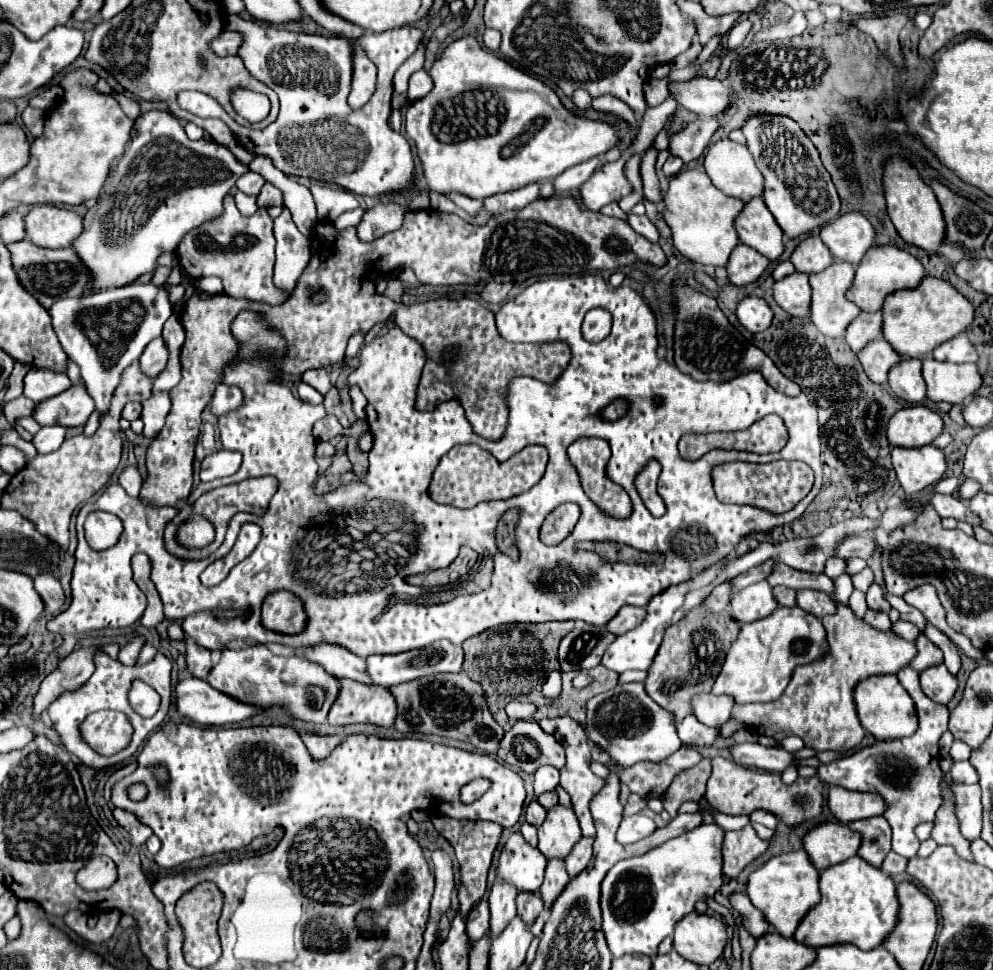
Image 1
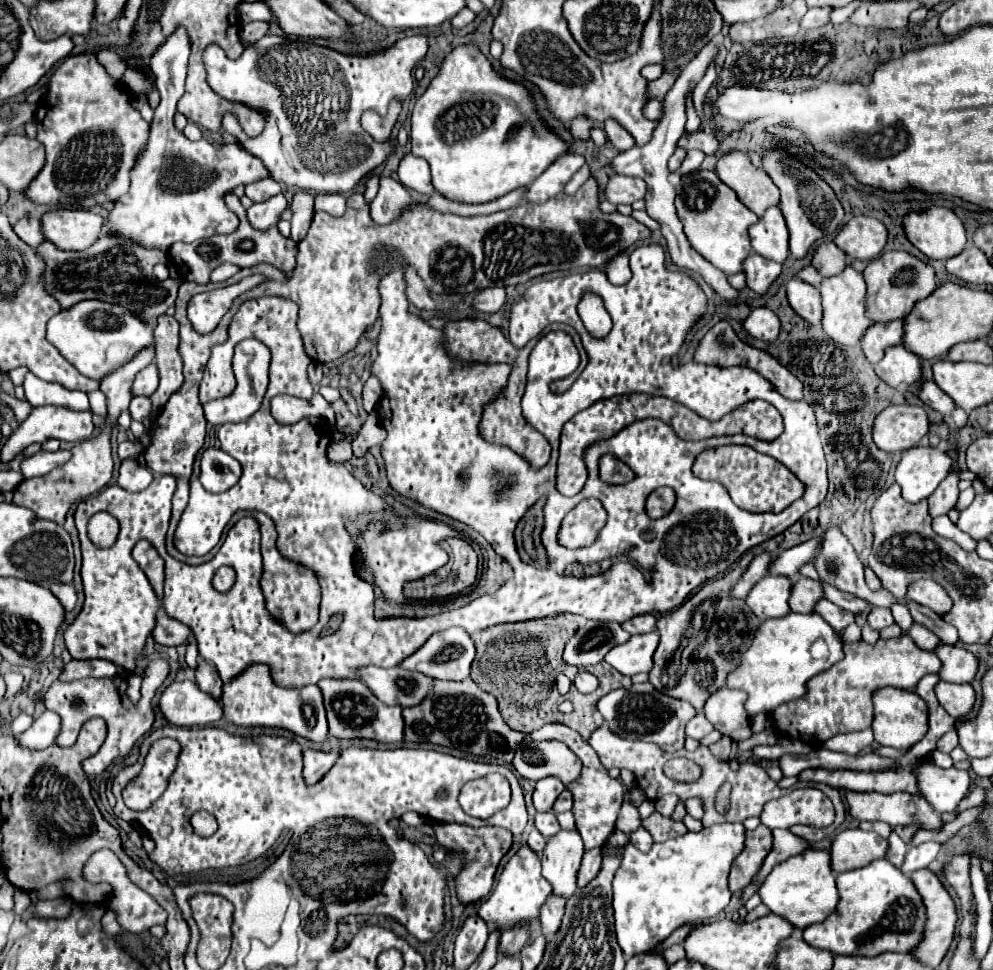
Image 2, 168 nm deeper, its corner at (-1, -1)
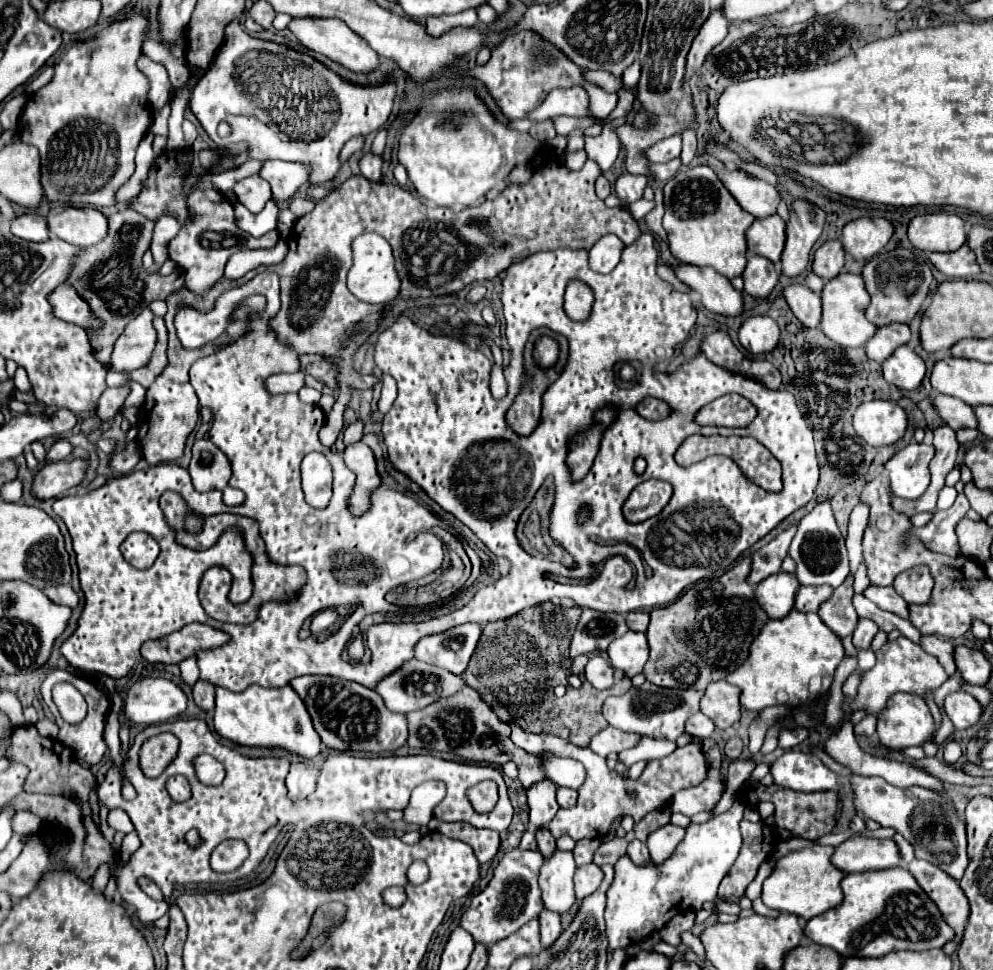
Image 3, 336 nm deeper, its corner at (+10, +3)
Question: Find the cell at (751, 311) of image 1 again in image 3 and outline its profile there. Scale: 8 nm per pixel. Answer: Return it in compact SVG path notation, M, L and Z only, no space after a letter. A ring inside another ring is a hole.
M753 315L743 321L739 341L751 355L769 353L779 341L779 327L769 315Z

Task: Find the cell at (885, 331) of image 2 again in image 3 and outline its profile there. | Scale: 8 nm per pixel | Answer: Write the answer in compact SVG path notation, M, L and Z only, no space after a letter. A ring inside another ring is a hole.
M891 323L889 327L879 327L873 339L869 339L869 343L865 343L863 349L869 355L869 359L881 363L893 353L893 349L897 349L899 345L905 345L909 339L911 339L909 325Z

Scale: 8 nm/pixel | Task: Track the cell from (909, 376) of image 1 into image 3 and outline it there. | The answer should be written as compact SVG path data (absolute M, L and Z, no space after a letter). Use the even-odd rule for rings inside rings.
M935 395L933 397L933 407L939 413L939 417L943 419L945 425L949 425L951 429L959 429L959 427L977 427L977 419L973 413L973 407L969 407L967 403L953 399L949 395Z

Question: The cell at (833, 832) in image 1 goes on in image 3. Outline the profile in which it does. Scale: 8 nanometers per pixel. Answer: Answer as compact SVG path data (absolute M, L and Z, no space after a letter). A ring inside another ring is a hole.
M853 835L835 847L831 863L843 871L869 871L869 869L887 869L901 863L899 849L891 839L875 839L865 835Z

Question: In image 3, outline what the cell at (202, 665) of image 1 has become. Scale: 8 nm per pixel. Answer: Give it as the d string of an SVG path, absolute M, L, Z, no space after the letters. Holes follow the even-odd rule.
M199 679L193 685L193 699L203 711L211 711L215 707L215 687L211 683L205 683L203 679Z

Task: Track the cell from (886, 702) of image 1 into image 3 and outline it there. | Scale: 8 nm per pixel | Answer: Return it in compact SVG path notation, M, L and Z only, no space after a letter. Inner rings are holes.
M897 693L877 715L877 737L891 749L923 745L933 735L933 717L923 697Z

